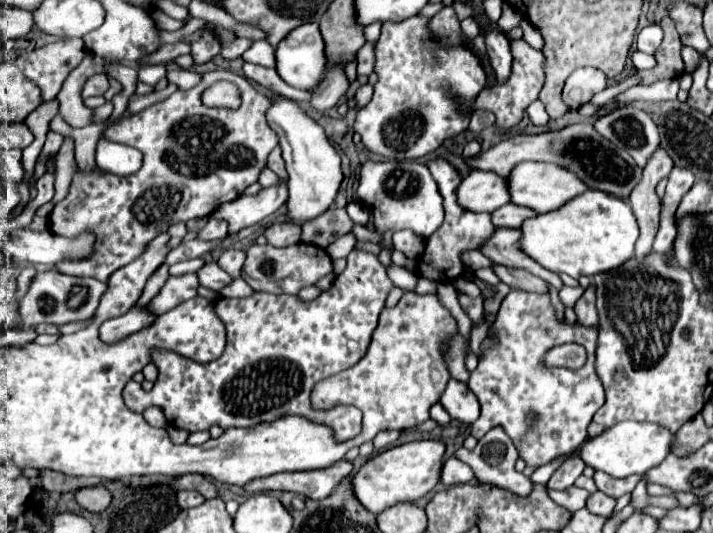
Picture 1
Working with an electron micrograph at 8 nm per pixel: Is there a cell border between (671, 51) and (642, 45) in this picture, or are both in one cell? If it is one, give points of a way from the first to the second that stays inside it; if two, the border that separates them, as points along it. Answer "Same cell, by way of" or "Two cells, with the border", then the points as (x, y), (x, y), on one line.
Two cells, with the border (654, 54), (655, 51), (657, 51), (657, 49), (661, 46), (664, 37), (664, 31), (660, 24)

